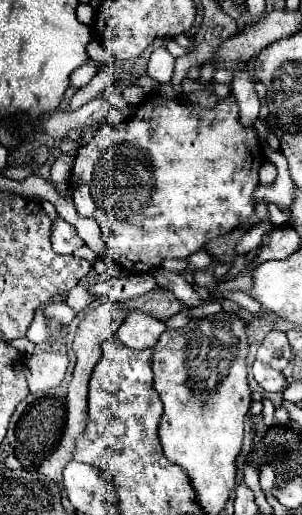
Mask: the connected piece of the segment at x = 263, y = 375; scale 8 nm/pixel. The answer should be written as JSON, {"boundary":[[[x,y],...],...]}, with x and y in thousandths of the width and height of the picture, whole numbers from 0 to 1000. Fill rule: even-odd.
{"boundary":[[[854,699],[834,707],[834,726],[874,761],[934,761],[947,753],[947,734],[921,718],[907,718]]]}

